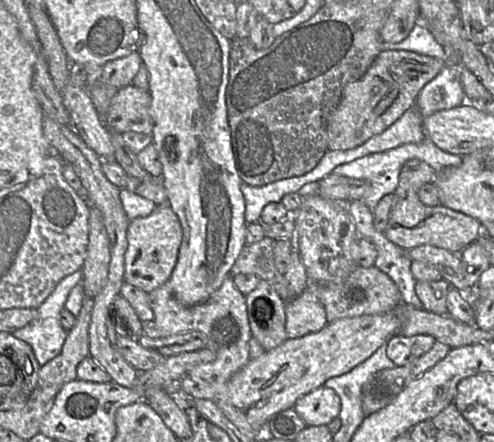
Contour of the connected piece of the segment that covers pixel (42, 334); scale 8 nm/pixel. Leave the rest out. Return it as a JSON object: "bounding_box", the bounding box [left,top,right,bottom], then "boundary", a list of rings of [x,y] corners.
{"bounding_box":[11,270,82,366],"boundary":[[[82,270],[64,277],[37,308],[36,318],[11,333],[31,346],[40,366],[55,358],[62,350],[68,331],[60,324],[60,312],[70,291],[81,280]]]}

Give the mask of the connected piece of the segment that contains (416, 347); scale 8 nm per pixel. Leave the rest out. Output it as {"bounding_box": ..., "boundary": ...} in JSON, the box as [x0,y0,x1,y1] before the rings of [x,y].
{"bounding_box":[386,334,435,366],"boundary":[[[396,334],[388,340],[386,353],[396,366],[404,366],[428,352],[435,342],[435,338],[431,335],[415,335],[406,337],[401,334]]]}

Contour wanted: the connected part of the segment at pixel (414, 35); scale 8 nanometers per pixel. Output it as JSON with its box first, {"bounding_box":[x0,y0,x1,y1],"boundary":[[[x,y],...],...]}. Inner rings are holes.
{"bounding_box":[381,18,445,58],"boundary":[[[420,18],[409,35],[401,42],[382,42],[381,50],[406,50],[433,58],[445,57],[444,48],[438,44]]]}

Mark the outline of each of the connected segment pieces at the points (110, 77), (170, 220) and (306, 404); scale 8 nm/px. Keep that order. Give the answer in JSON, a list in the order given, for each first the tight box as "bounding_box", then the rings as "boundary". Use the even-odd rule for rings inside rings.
[{"bounding_box":[99,49,141,89],"boundary":[[[138,49],[134,50],[125,57],[108,61],[102,68],[99,81],[120,89],[132,83],[141,65]]]},{"bounding_box":[124,204,183,293],"boundary":[[[163,204],[146,217],[130,221],[127,229],[127,250],[124,256],[124,282],[150,293],[164,284],[176,265],[183,231],[178,216]]]},{"bounding_box":[293,385,341,426],"boundary":[[[322,385],[300,397],[293,409],[307,426],[327,425],[339,417],[341,401],[335,390]]]}]

